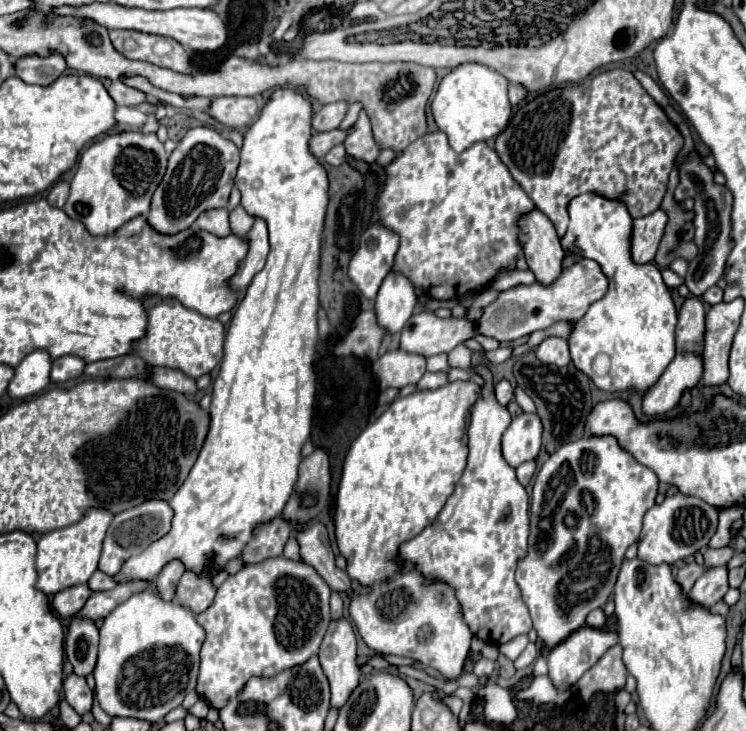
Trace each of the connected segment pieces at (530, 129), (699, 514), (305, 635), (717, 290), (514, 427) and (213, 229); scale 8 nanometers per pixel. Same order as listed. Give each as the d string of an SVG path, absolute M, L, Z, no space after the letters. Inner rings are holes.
M625 69L603 71L595 75L589 83L555 87L547 93L541 93L533 101L519 107L519 111L511 117L509 125L495 139L495 151L499 159L511 171L513 179L533 199L535 207L553 221L559 237L563 237L569 221L565 209L567 203L575 195L585 191L595 191L609 199L625 199L633 219L653 213L661 205L673 161L681 147L683 137L677 127L641 87L633 73Z
M681 493L667 497L661 505L655 505L645 513L637 557L653 565L673 565L677 561L683 561L685 557L691 557L701 547L709 545L717 529L717 515L719 511L715 507L707 505L697 497L687 497Z
M285 557L267 559L259 565L247 565L237 575L227 577L227 581L217 589L213 605L197 615L199 625L207 633L207 639L201 647L201 669L197 679L199 697L207 705L221 709L231 695L237 695L243 689L249 677L271 677L317 655L331 621L329 593L331 589L327 587L325 579L311 565Z
M709 287L705 293L703 293L703 297L701 297L705 303L709 303L709 305L715 305L715 303L719 303L719 301L723 301L723 289L721 287Z
M521 413L503 435L503 457L511 467L535 459L541 449L543 425L535 413Z
M207 209L207 211L203 211L203 215L199 215L195 225L199 229L205 229L205 231L219 235L219 237L225 237L231 233L227 209Z

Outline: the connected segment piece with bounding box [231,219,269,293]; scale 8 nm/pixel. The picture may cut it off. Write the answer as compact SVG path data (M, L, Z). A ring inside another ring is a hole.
M255 219L255 225L247 233L249 239L249 253L241 261L237 275L231 279L231 287L239 293L243 293L251 279L265 267L267 255L269 255L269 239L267 239L267 223L263 219Z

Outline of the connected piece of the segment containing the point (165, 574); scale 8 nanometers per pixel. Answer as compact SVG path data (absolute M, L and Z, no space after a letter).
M173 559L171 563L167 563L167 567L163 567L163 571L159 573L155 585L157 585L157 593L159 597L163 597L165 601L173 601L173 593L175 593L175 585L177 581L181 579L185 567L183 567L183 561L179 559Z

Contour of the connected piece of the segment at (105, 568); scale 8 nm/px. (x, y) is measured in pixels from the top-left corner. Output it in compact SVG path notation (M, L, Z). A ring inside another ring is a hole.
M151 499L147 503L141 503L141 505L133 507L133 509L117 513L111 527L107 529L99 569L103 573L115 577L129 557L141 555L155 539L161 539L163 535L167 535L167 531L171 531L171 515L173 515L171 505L163 499Z

